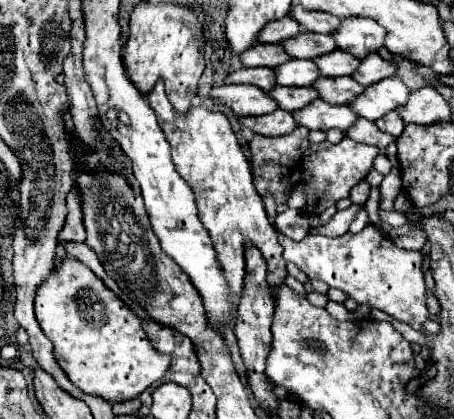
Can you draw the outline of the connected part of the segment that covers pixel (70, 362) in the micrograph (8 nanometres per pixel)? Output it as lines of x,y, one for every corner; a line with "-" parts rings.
65,256
59,266
55,266
45,278
45,282
39,286
37,296
35,296
35,316
45,332
45,336
53,342
55,348
55,358
59,366
65,370
69,380
83,392
95,394
105,398
107,402
121,402
121,400
131,400
137,398
143,390
153,386
153,382
161,380
163,374
169,368
171,358
159,354
147,340
141,320
111,292
103,286
83,262

